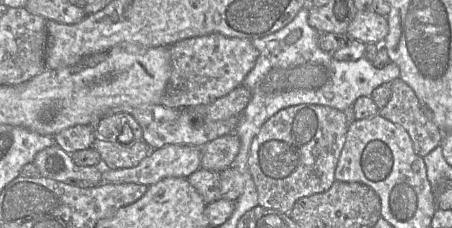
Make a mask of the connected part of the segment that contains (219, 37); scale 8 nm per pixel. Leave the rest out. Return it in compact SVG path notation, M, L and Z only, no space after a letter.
M219 33L181 40L171 45L169 51L171 73L161 99L166 108L207 105L227 95L243 84L260 54L250 39Z

